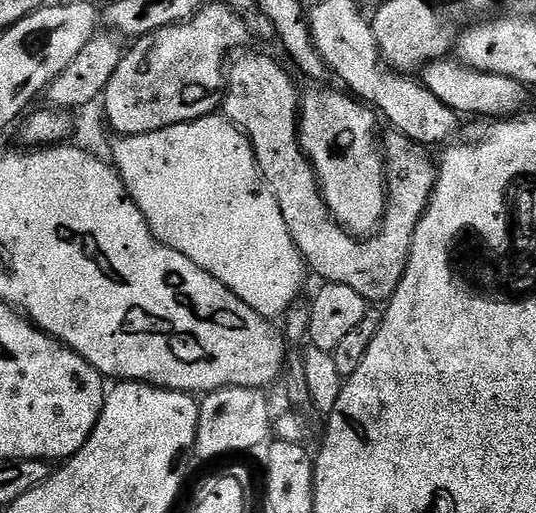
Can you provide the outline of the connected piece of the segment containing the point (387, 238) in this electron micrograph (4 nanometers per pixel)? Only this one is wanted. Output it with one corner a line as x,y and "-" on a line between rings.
254,51
248,52
247,55
237,55
235,54
228,63
221,110
230,122
236,124
248,136
250,144
254,146
258,168
262,170
263,179
276,197
276,205
280,205
280,213
284,213
284,225
288,225
288,233
292,233
292,241
302,254
302,262
313,274
315,271
319,275
319,280
336,285
348,285
348,289
356,289
356,293
360,293
360,297
364,297
371,304
385,304
396,293
404,277
410,260
410,242
434,192
438,180
435,156
433,159
423,144
404,137
399,131
387,130
387,135
383,134
380,139
386,172
386,216
382,218
382,226
373,235
369,237
351,235
326,207
318,186
318,174
315,173
314,166
302,149
299,88
294,88
289,73
272,56
257,55

